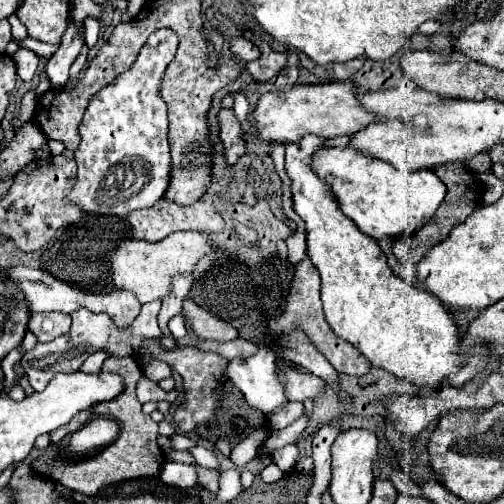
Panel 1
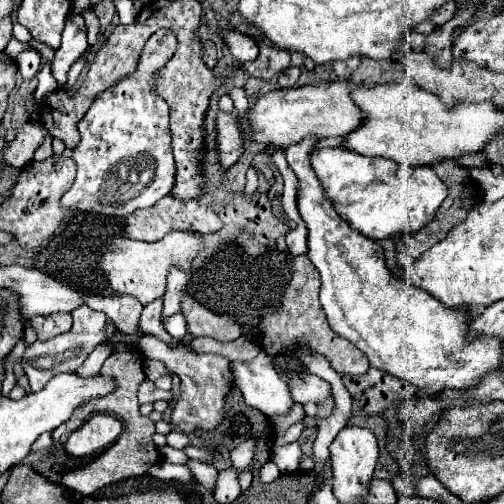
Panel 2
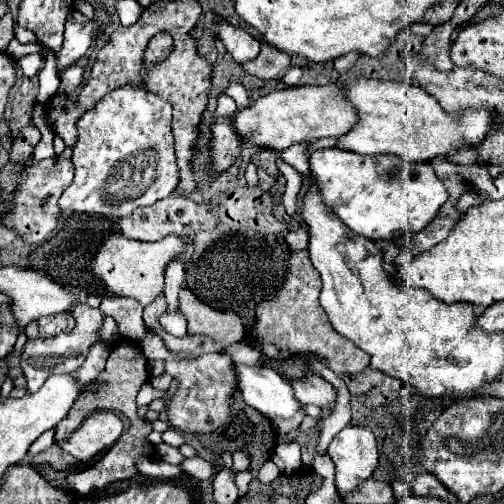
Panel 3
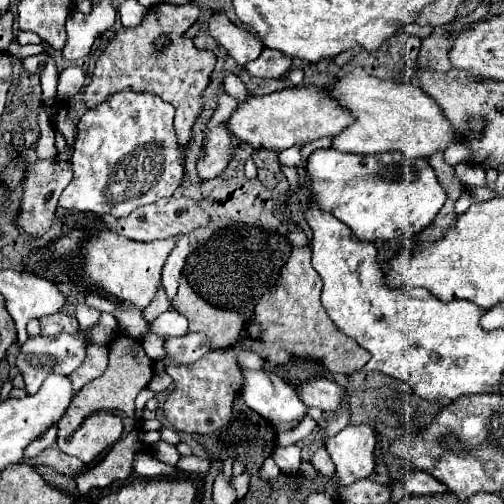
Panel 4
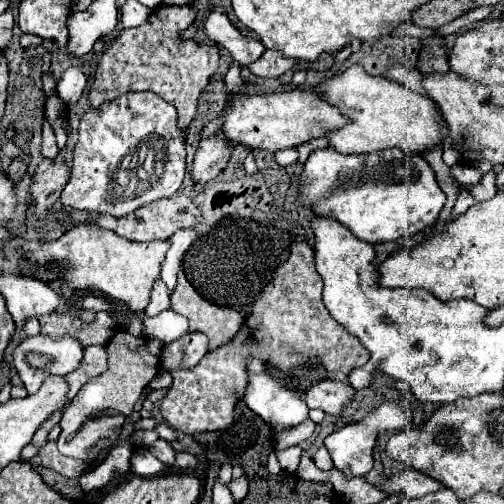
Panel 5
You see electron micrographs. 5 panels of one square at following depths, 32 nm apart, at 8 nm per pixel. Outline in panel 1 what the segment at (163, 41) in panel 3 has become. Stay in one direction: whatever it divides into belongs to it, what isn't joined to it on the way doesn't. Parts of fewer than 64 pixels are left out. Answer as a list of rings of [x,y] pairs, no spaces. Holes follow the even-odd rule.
[[[156,30],[140,50],[136,64],[128,72],[120,74],[110,86],[92,96],[80,122],[82,142],[74,150],[74,160],[78,164],[78,180],[74,188],[66,194],[66,200],[70,204],[76,204],[84,212],[126,216],[138,208],[150,208],[166,194],[170,186],[172,158],[168,144],[168,106],[160,98],[158,86],[166,66],[176,54],[176,48],[178,36],[172,30]]]

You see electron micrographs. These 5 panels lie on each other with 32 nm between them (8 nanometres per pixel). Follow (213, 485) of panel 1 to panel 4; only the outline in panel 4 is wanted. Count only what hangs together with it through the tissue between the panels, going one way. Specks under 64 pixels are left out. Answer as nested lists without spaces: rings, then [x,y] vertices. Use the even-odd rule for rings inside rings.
[[[180,456],[176,468],[184,470],[184,472],[190,472],[190,474],[206,476],[208,474],[208,468],[210,468],[210,462],[208,460],[202,460],[202,458],[196,458],[196,456]]]

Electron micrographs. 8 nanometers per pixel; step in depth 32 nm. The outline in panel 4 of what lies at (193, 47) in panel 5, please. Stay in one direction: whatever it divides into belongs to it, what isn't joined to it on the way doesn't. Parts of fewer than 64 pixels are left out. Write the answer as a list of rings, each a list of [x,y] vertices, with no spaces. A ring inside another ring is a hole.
[[[160,2],[148,10],[140,26],[120,28],[96,60],[92,82],[84,88],[82,94],[86,106],[98,108],[98,104],[126,88],[158,94],[176,108],[174,128],[178,140],[182,142],[182,148],[186,148],[192,136],[192,124],[202,108],[202,92],[210,84],[210,76],[216,66],[216,56],[212,56],[208,50],[196,48],[193,39],[185,37],[186,30],[196,22],[198,14],[200,10],[194,2],[186,2],[182,6]],[[162,36],[166,36],[170,42],[164,48],[156,50],[154,42]]]

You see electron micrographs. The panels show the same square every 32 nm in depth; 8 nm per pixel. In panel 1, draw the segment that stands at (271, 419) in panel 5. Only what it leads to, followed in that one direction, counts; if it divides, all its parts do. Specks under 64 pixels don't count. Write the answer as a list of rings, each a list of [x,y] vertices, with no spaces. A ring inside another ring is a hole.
[[[268,346],[260,348],[258,354],[248,360],[228,362],[232,384],[244,394],[252,408],[258,408],[264,414],[274,414],[290,402],[284,384],[276,374],[276,354]]]

